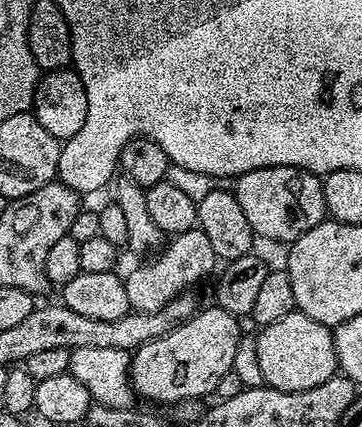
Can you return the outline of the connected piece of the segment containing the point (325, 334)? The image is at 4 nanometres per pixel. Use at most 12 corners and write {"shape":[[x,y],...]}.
{"shape":[[297,310],[256,335],[265,384],[337,374],[333,328]]}

